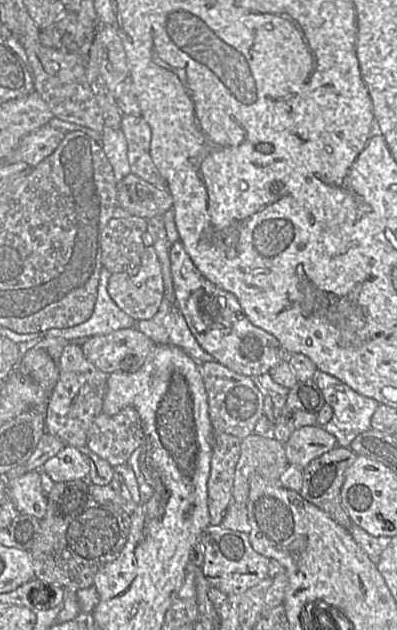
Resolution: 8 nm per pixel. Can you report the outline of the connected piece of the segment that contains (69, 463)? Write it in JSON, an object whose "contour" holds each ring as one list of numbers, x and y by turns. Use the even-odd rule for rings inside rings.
{"contour":[[65,446,49,458,42,468,55,483,84,479,90,467,79,448]]}

